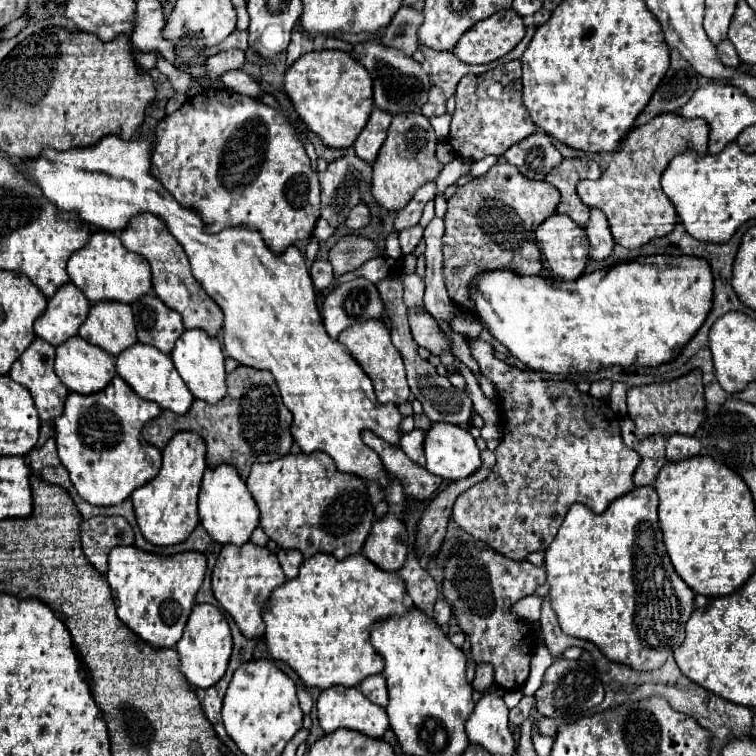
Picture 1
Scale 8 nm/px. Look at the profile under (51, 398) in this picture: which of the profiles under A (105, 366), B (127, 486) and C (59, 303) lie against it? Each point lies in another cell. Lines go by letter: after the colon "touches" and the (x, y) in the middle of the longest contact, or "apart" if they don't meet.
A: touches (56, 374)
B: touches (63, 407)
C: touches (46, 341)

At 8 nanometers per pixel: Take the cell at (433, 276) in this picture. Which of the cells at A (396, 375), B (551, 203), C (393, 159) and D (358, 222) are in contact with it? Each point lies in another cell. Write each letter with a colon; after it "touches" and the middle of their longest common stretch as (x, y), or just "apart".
A: apart
B: touches (442, 262)
C: apart
D: apart

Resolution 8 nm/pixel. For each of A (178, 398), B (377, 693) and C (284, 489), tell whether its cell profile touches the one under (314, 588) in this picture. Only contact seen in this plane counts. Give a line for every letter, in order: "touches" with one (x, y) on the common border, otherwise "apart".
A: apart
B: touches (368, 676)
C: touches (332, 556)

